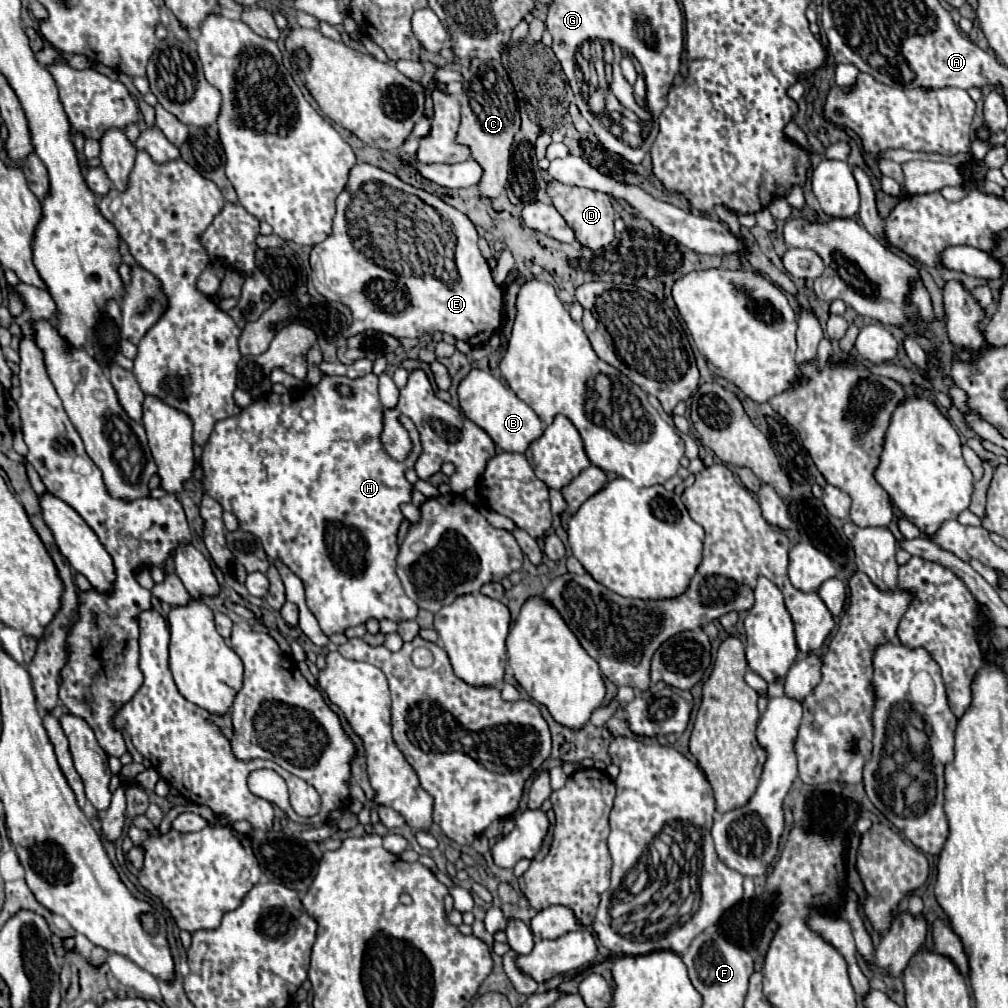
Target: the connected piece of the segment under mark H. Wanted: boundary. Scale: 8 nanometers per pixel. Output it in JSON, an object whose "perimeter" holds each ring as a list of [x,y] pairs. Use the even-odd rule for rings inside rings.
{"perimeter":[[[374,373],[364,375],[360,379],[348,379],[348,377],[328,377],[322,375],[320,385],[316,387],[302,387],[302,389],[294,389],[288,391],[286,395],[278,395],[278,393],[270,393],[254,403],[250,403],[248,407],[244,407],[238,415],[226,417],[222,421],[218,421],[204,445],[204,453],[202,453],[202,469],[204,469],[204,491],[216,499],[224,511],[230,511],[238,517],[240,521],[240,529],[256,535],[262,545],[266,555],[270,557],[270,561],[274,559],[282,559],[304,583],[306,589],[306,605],[308,609],[314,613],[316,621],[320,623],[320,629],[324,631],[324,635],[334,635],[334,633],[344,633],[348,627],[356,627],[366,623],[368,619],[392,619],[392,621],[402,621],[402,619],[414,619],[418,613],[418,605],[404,593],[400,579],[396,575],[396,555],[398,555],[398,543],[396,543],[396,535],[398,535],[398,527],[402,523],[402,513],[400,513],[400,505],[402,503],[410,503],[410,493],[412,493],[412,485],[406,481],[404,477],[404,469],[406,467],[414,467],[414,461],[420,457],[422,453],[422,445],[418,439],[418,431],[414,427],[414,423],[404,417],[404,427],[410,433],[412,439],[412,451],[410,457],[406,457],[404,461],[396,461],[392,459],[382,441],[380,441],[380,433],[384,429],[384,409],[382,403],[378,399],[378,377]],[[338,385],[350,385],[354,389],[354,397],[342,397],[338,393]]]}

